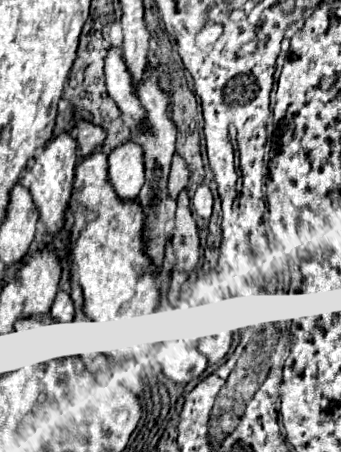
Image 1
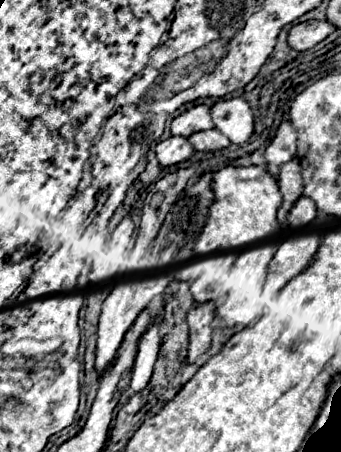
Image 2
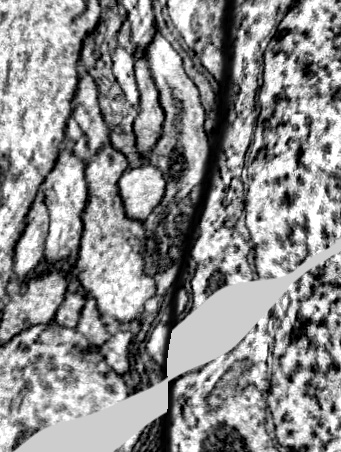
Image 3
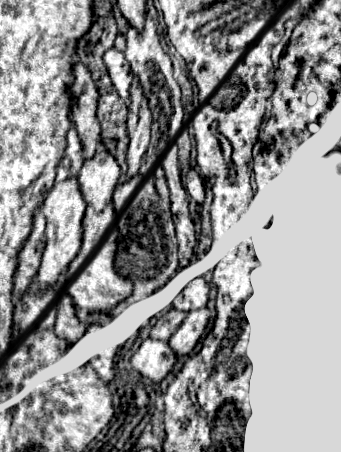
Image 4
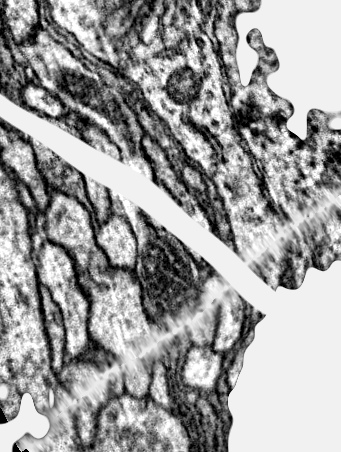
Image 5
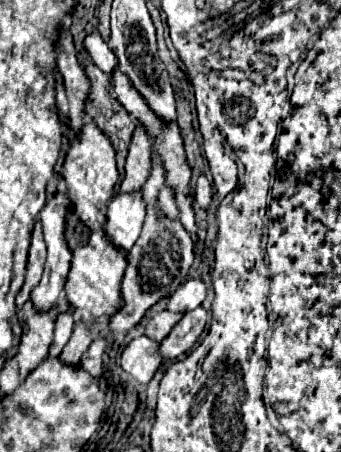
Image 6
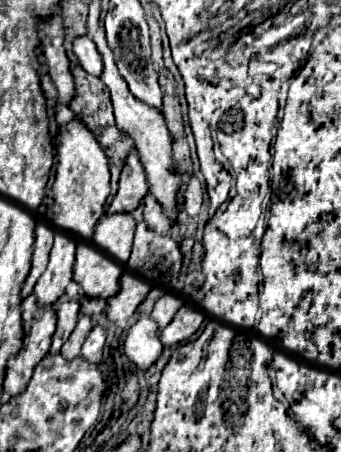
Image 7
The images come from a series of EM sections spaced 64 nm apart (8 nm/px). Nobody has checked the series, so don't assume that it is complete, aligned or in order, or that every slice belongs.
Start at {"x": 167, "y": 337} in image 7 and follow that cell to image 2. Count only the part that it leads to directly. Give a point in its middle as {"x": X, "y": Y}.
{"x": 195, "y": 118}

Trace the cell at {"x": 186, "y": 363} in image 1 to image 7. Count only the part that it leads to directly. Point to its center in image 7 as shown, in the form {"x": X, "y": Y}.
{"x": 143, "y": 347}

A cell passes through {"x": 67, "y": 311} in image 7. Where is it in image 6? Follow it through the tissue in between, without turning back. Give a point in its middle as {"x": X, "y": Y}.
{"x": 65, "y": 322}

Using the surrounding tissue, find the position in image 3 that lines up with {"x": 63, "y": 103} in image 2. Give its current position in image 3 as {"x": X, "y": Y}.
{"x": 314, "y": 290}

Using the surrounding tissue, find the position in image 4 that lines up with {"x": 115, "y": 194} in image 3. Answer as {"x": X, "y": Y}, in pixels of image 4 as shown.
{"x": 111, "y": 205}

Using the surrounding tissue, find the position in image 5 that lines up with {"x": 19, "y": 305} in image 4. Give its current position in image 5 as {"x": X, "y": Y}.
{"x": 59, "y": 376}

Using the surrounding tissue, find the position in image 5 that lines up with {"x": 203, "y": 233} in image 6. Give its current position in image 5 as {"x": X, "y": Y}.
{"x": 204, "y": 212}

